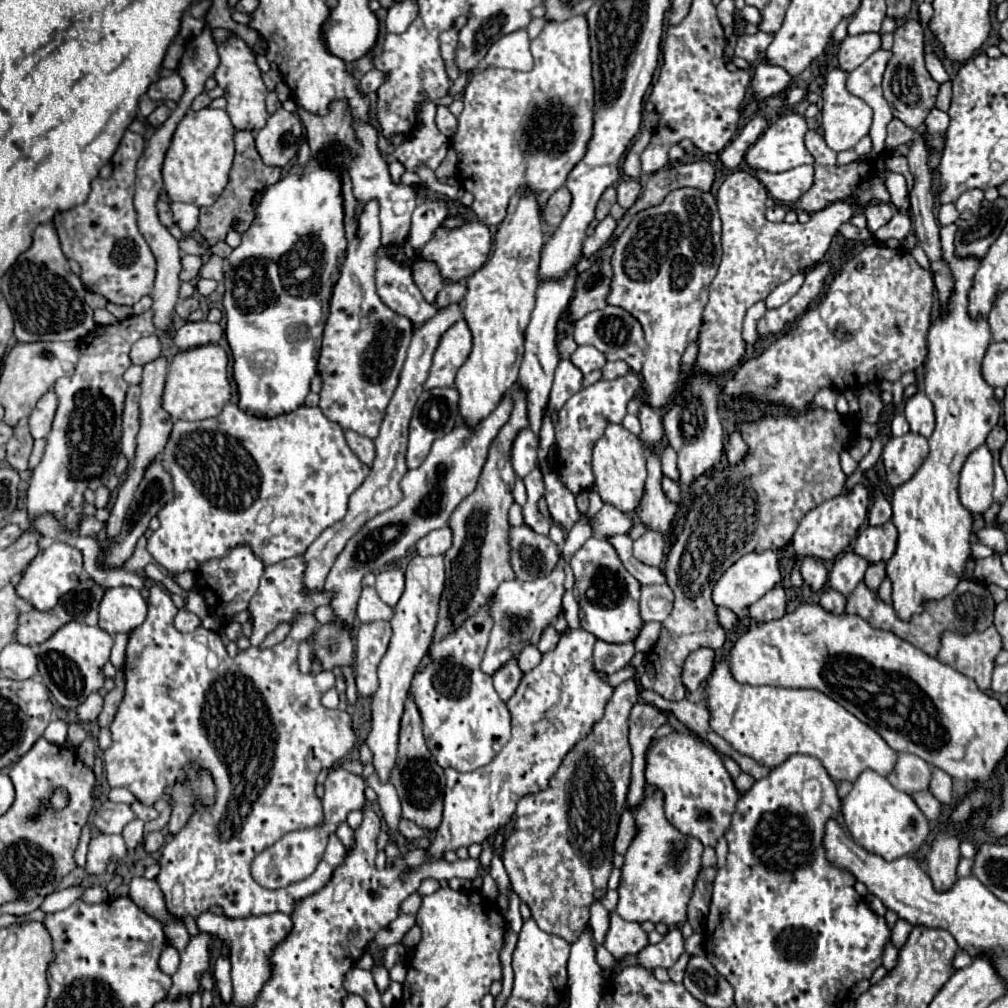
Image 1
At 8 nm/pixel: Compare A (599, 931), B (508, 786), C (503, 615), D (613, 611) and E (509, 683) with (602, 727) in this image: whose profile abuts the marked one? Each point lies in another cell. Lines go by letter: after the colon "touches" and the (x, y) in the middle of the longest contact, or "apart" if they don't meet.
A: touches (590, 911)
B: touches (564, 757)
C: apart
D: apart
E: apart

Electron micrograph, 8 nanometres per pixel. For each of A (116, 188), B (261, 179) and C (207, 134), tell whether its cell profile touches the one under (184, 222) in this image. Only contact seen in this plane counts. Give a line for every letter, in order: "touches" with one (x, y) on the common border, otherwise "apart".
A: apart
B: touches (198, 219)
C: touches (187, 202)

